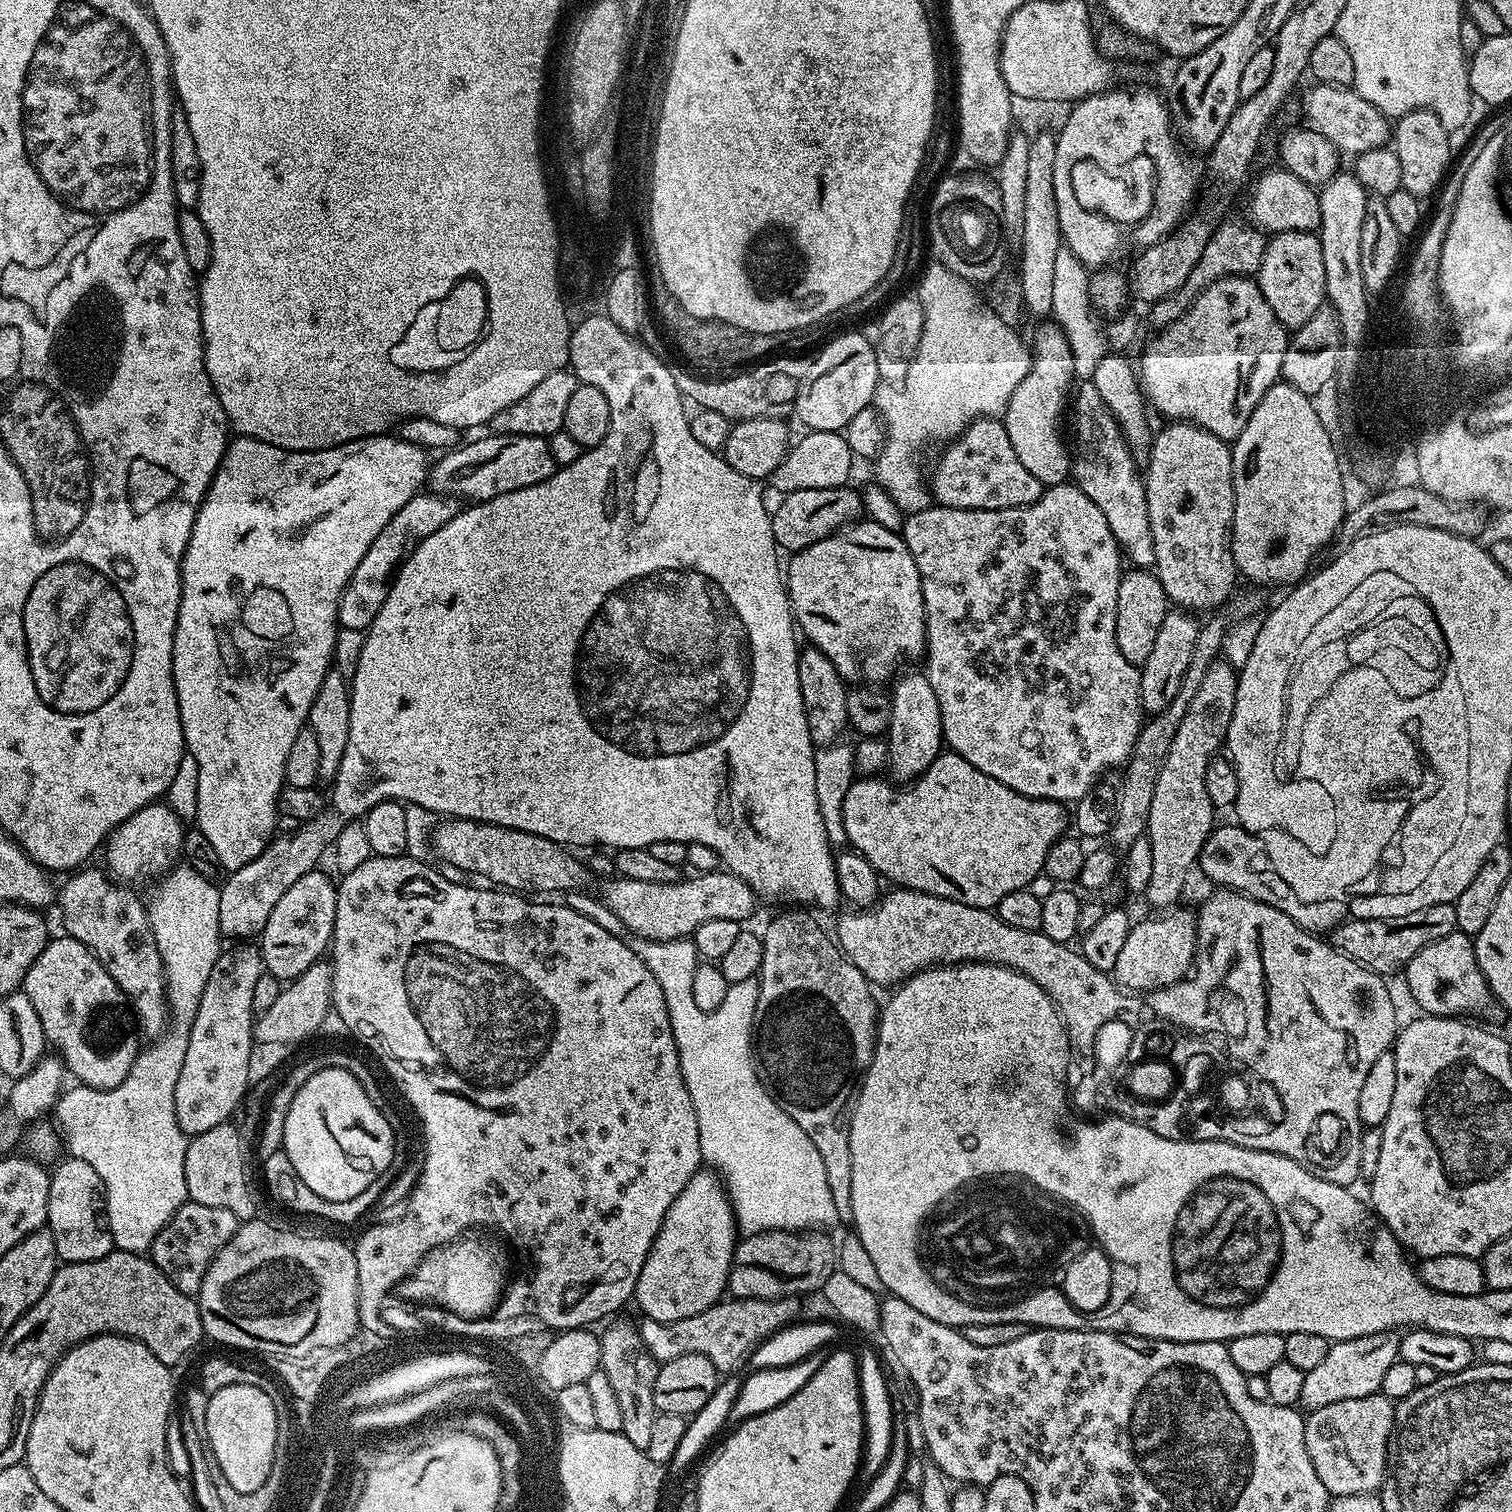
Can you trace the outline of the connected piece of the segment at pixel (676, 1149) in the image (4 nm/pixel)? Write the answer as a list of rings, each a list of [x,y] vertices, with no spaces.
[[[370,855],[368,860],[362,862],[349,873],[341,875],[336,884],[336,913],[334,914],[334,930],[332,931],[332,942],[330,945],[330,963],[332,965],[332,1008],[340,1015],[341,1025],[345,1029],[354,1028],[368,1039],[368,1043],[379,1051],[387,1061],[388,1068],[395,1072],[400,1083],[400,1095],[405,1101],[412,1105],[411,1111],[415,1112],[436,1112],[436,1126],[432,1126],[432,1134],[422,1134],[424,1144],[424,1166],[419,1169],[420,1177],[413,1191],[409,1193],[404,1213],[397,1220],[389,1224],[376,1224],[368,1228],[354,1243],[356,1253],[356,1265],[358,1266],[358,1290],[360,1291],[360,1327],[373,1328],[374,1331],[383,1333],[386,1325],[383,1322],[382,1311],[386,1301],[395,1293],[396,1287],[406,1279],[416,1267],[436,1248],[443,1248],[463,1237],[471,1228],[479,1224],[485,1224],[488,1228],[497,1228],[509,1241],[513,1238],[562,1238],[562,1236],[586,1236],[592,1238],[592,1242],[600,1244],[602,1252],[608,1258],[622,1258],[626,1262],[626,1274],[628,1282],[636,1282],[642,1266],[646,1262],[646,1254],[670,1210],[674,1206],[674,1198],[682,1194],[686,1182],[695,1172],[701,1171],[702,1161],[700,1159],[700,1143],[698,1142],[698,1118],[694,1110],[694,1102],[690,1102],[690,1090],[686,1090],[686,1082],[682,1078],[682,1066],[678,1062],[678,1046],[674,1042],[674,1030],[670,1030],[670,1014],[666,1014],[666,998],[662,998],[662,986],[658,986],[658,978],[650,974],[646,962],[634,954],[631,943],[625,942],[621,937],[615,936],[610,930],[602,930],[598,922],[590,922],[582,914],[570,910],[563,902],[556,904],[531,904],[527,895],[511,890],[497,890],[492,886],[484,888],[471,888],[471,883],[465,882],[455,884],[448,881],[443,871],[435,870],[423,859],[416,859],[410,855],[398,857],[382,857]]]

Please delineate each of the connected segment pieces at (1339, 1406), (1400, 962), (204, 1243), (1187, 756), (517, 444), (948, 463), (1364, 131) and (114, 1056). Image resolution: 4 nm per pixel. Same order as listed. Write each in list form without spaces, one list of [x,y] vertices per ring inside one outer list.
[[[1379,1394],[1346,1398],[1346,1402],[1334,1402],[1331,1406],[1322,1406],[1307,1413],[1304,1422],[1306,1454],[1310,1454],[1310,1462],[1314,1462],[1314,1471],[1318,1473],[1318,1478],[1322,1478],[1322,1486],[1326,1486],[1329,1497],[1367,1496],[1379,1489],[1388,1467],[1388,1445],[1394,1436],[1395,1418],[1393,1401]]]
[[[1439,904],[1426,906],[1426,910],[1414,910],[1414,914],[1402,914],[1402,918],[1366,918],[1358,920],[1349,918],[1339,924],[1330,933],[1330,943],[1342,954],[1358,962],[1379,976],[1391,977],[1391,972],[1403,973],[1404,967],[1430,942],[1446,938],[1446,934],[1457,931],[1456,905]]]
[[[188,1200],[178,1211],[158,1230],[150,1249],[150,1258],[182,1294],[196,1298],[200,1295],[202,1280],[206,1278],[206,1272],[210,1270],[210,1264],[234,1238],[237,1228],[240,1227],[241,1221],[230,1210],[221,1210],[218,1206],[202,1206],[202,1202]]]
[[[1222,658],[1209,666],[1209,670],[1203,675],[1203,681],[1199,684],[1198,692],[1190,701],[1189,709],[1174,734],[1170,743],[1169,754],[1162,766],[1162,774],[1158,774],[1158,786],[1154,786],[1154,799],[1150,802],[1148,811],[1148,827],[1146,835],[1150,842],[1150,851],[1153,854],[1153,866],[1150,873],[1150,886],[1142,894],[1143,899],[1148,899],[1156,907],[1156,910],[1168,910],[1181,903],[1180,895],[1188,884],[1188,875],[1192,868],[1197,867],[1200,852],[1204,843],[1214,829],[1212,814],[1214,807],[1206,792],[1207,764],[1221,751],[1222,745],[1228,738],[1230,718],[1234,718],[1234,694],[1238,690],[1236,677],[1237,669],[1230,667]]]
[[[526,434],[487,435],[481,440],[472,440],[469,444],[464,442],[445,451],[439,457],[441,460],[431,465],[427,487],[441,496],[455,496],[464,502],[479,502],[546,482],[546,478],[556,472],[558,465],[554,462],[554,454],[550,454],[545,437]]]
[[[985,418],[976,420],[973,424],[968,425],[966,431],[961,432],[955,440],[951,441],[943,449],[944,453],[940,456],[940,461],[936,464],[936,469],[932,472],[932,480],[930,479],[930,496],[939,507],[942,508],[985,508],[986,510],[998,510],[999,508],[1021,508],[1027,504],[1033,504],[1040,500],[1040,495],[1044,493],[1045,485],[1038,482],[1038,478],[1034,478],[1034,474],[1030,474],[1030,470],[1026,470],[1026,466],[1022,466],[1022,462],[1018,462],[1018,454],[1014,454],[1014,446],[1010,443],[1010,434],[1006,434],[1006,426],[1003,419]]]
[[[1316,84],[1304,96],[1304,116],[1311,129],[1329,139],[1341,153],[1359,154],[1366,150],[1383,148],[1390,140],[1389,117],[1370,106],[1351,87],[1339,88],[1333,84]]]
[[[60,934],[60,937],[49,939],[48,944],[42,950],[42,954],[38,954],[38,958],[34,962],[34,966],[30,966],[30,970],[26,974],[22,991],[28,995],[30,1002],[34,1006],[34,1010],[38,1010],[38,1022],[42,1022],[42,1030],[44,1031],[44,1039],[49,1045],[52,1044],[57,1048],[59,1059],[63,1060],[64,1067],[69,1073],[72,1072],[77,1076],[79,1083],[85,1088],[113,1088],[122,1083],[126,1078],[126,1074],[130,1074],[130,1066],[134,1066],[136,1057],[142,1051],[141,1033],[138,1031],[138,1021],[133,1013],[132,1005],[128,999],[124,997],[124,991],[120,989],[118,984],[114,982],[114,978],[110,978],[110,974],[106,974],[106,970],[102,966],[102,962],[98,962],[98,958],[86,946],[82,946],[82,942],[78,942],[72,936]]]

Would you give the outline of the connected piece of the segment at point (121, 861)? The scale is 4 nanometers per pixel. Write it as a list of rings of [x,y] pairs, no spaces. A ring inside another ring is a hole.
[[[164,802],[147,804],[142,810],[126,818],[126,822],[112,831],[102,848],[102,856],[104,852],[104,860],[108,863],[108,875],[117,882],[132,882],[128,880],[140,880],[159,868],[167,869],[175,865],[176,855],[181,855],[184,847],[186,826],[183,823],[185,821],[180,813]]]

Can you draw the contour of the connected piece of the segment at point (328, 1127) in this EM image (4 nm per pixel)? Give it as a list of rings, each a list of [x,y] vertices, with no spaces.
[[[345,1068],[322,1069],[315,1073],[294,1095],[286,1114],[283,1151],[294,1162],[298,1178],[322,1198],[330,1202],[345,1202],[362,1194],[397,1159],[397,1133],[392,1130],[390,1122],[374,1106],[359,1081]]]

